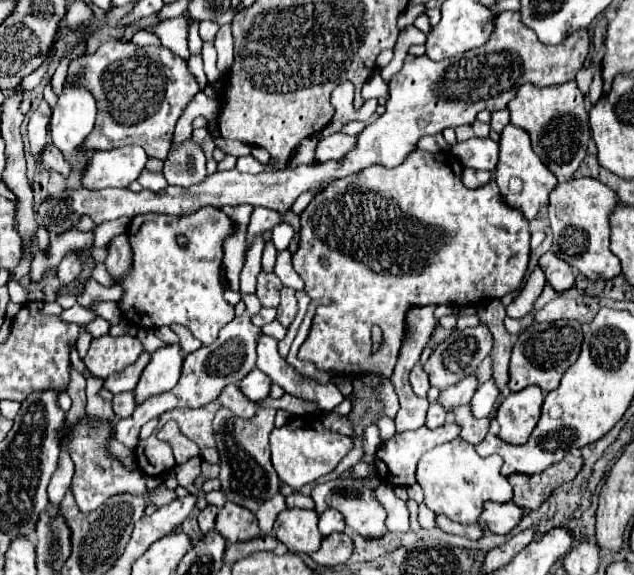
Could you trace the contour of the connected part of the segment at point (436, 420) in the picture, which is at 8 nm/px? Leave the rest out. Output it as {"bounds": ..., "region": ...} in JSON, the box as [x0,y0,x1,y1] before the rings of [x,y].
{"bounds":[425,404,445,428],"region":[[[431,404],[429,406],[429,412],[427,412],[427,420],[425,420],[425,426],[427,428],[439,428],[445,424],[445,410],[439,406],[439,404]]]}

